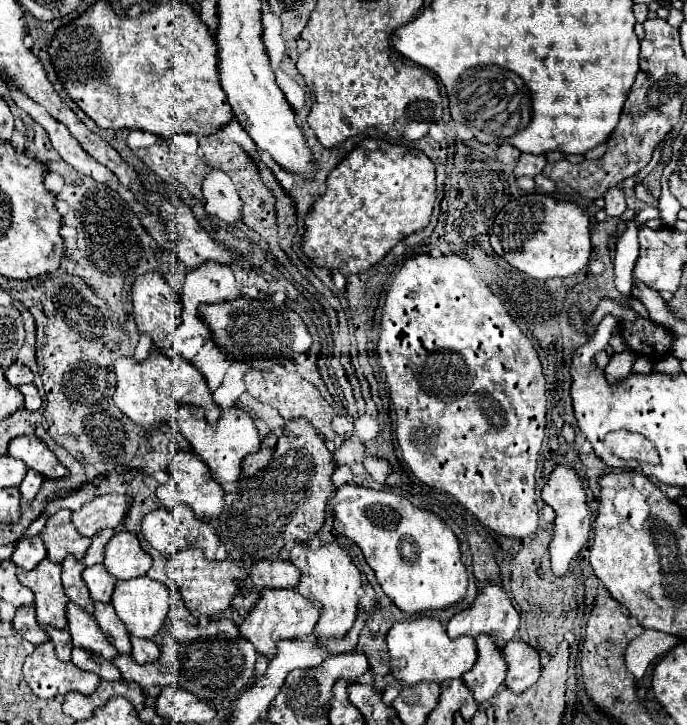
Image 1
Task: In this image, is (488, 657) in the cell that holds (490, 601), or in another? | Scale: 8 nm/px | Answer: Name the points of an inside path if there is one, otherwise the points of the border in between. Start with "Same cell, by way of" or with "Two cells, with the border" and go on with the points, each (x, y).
Two cells, with the border (476, 637), (492, 636), (495, 638), (495, 644), (499, 648), (503, 648)

